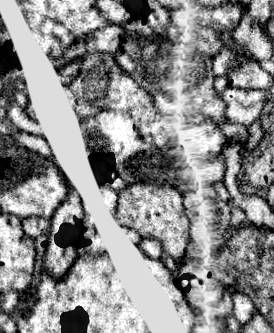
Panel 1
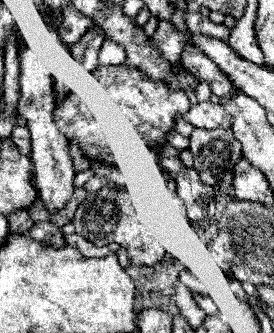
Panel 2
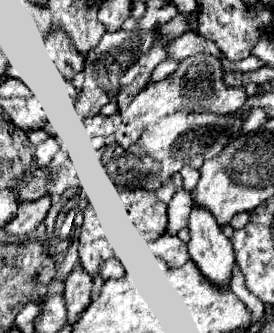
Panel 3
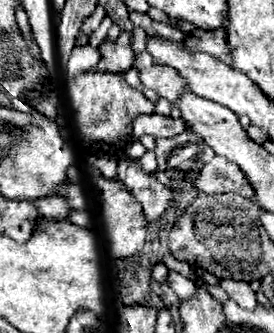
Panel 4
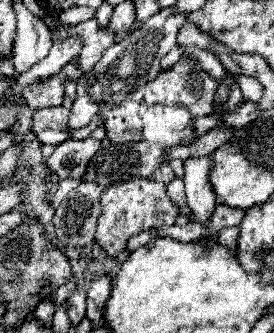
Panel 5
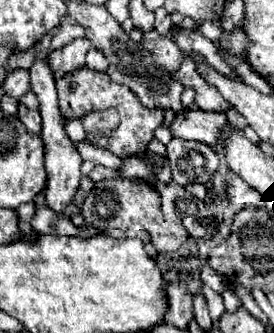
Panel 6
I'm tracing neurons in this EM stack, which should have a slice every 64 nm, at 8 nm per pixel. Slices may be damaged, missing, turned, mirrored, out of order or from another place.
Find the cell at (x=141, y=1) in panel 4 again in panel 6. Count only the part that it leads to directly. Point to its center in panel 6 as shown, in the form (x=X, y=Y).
(x=153, y=0)

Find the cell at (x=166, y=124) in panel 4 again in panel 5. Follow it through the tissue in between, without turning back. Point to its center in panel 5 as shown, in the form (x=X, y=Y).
(x=50, y=126)

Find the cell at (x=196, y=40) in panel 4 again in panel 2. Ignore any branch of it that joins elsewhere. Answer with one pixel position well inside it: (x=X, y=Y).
(x=243, y=38)

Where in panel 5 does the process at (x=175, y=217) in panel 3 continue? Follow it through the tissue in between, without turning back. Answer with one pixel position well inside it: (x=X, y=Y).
(x=175, y=190)

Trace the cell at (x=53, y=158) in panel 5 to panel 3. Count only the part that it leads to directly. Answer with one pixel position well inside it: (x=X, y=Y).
(x=94, y=127)

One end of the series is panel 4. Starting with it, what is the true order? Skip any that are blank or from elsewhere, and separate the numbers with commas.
4, 2, 6, 5, 1, 3

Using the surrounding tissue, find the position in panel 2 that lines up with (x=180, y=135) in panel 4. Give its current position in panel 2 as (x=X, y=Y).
(x=216, y=129)

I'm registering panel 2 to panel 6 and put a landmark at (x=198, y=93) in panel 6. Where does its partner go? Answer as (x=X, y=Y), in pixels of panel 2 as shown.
(x=221, y=83)

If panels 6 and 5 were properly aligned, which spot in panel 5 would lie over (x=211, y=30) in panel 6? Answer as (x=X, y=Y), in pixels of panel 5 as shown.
(x=55, y=29)

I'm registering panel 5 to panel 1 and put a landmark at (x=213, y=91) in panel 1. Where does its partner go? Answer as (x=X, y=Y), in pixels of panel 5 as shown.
(x=70, y=105)

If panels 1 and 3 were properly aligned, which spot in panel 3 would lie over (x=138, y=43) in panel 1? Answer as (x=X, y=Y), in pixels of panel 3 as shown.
(x=167, y=47)

